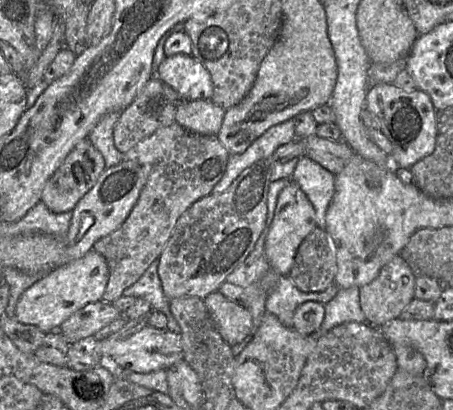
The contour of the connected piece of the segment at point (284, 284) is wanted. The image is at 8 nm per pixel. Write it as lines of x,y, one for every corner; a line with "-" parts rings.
281,276
277,286
265,300
265,312
274,314
286,327
293,327
293,316
296,308
306,301
316,301
322,304
329,302
339,291
333,283
320,292
303,292
288,276

